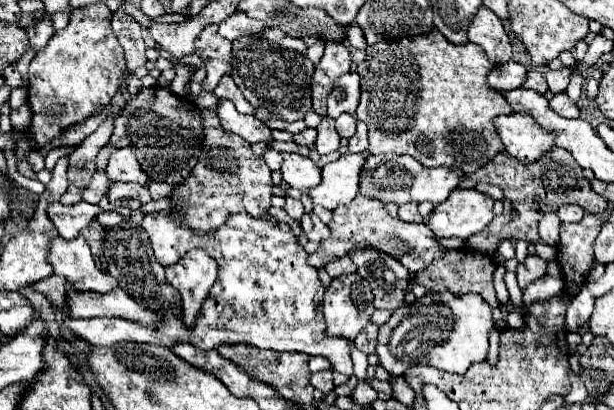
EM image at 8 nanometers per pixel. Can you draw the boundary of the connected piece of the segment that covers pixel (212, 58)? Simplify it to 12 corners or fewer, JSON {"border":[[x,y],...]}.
{"border":[[210,23],[196,37],[204,61],[204,91],[214,91],[230,75],[232,43]]}

